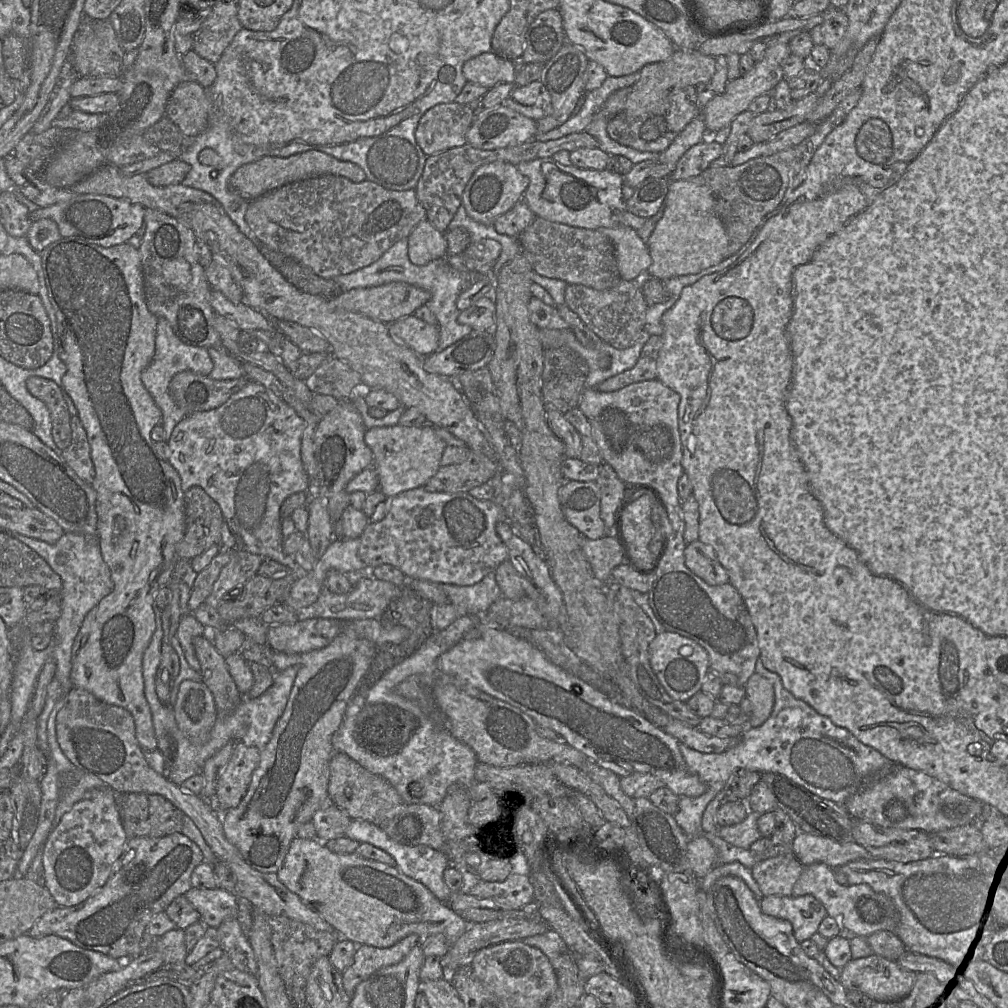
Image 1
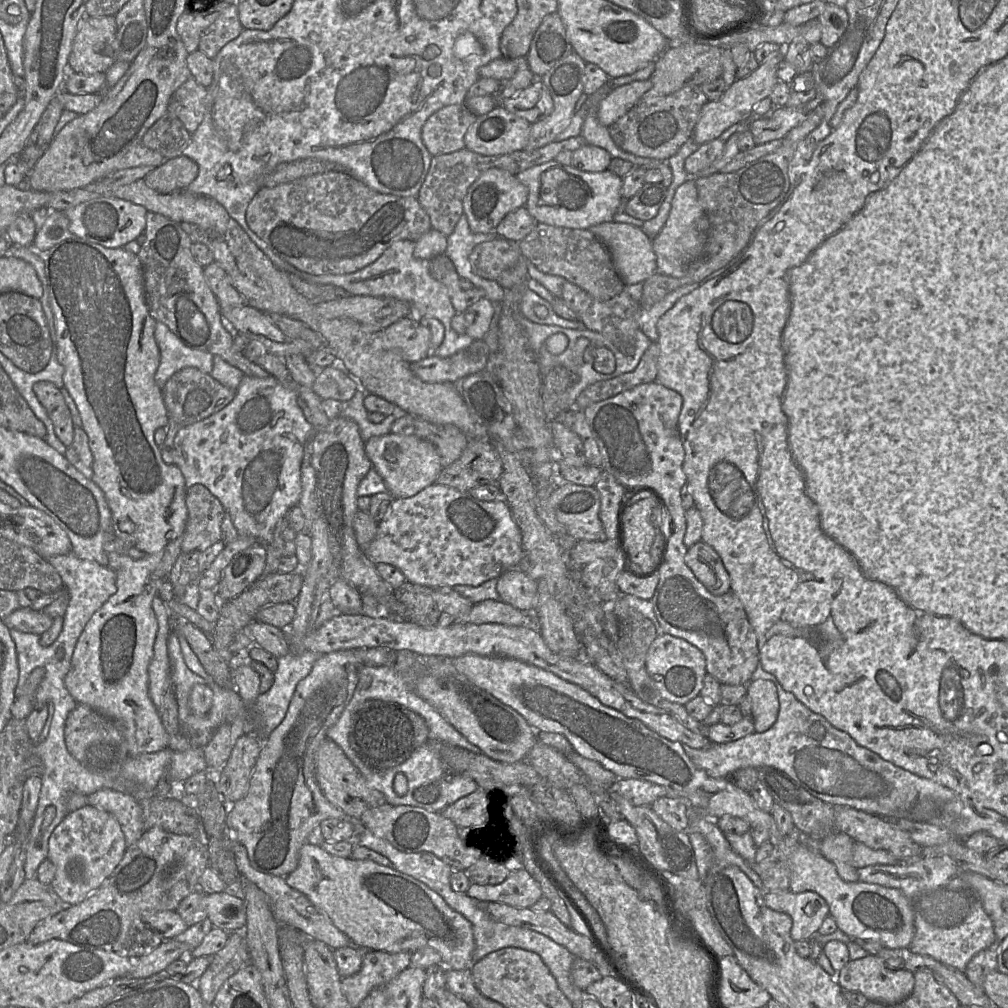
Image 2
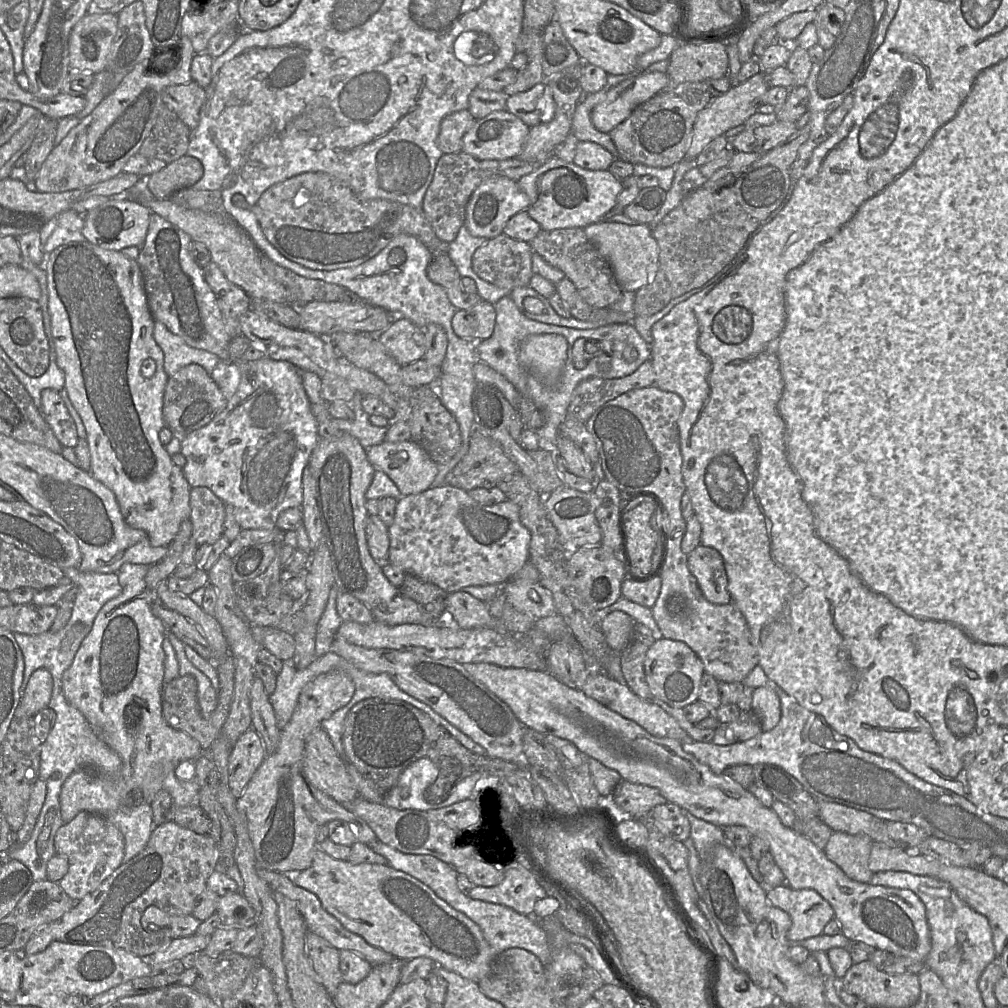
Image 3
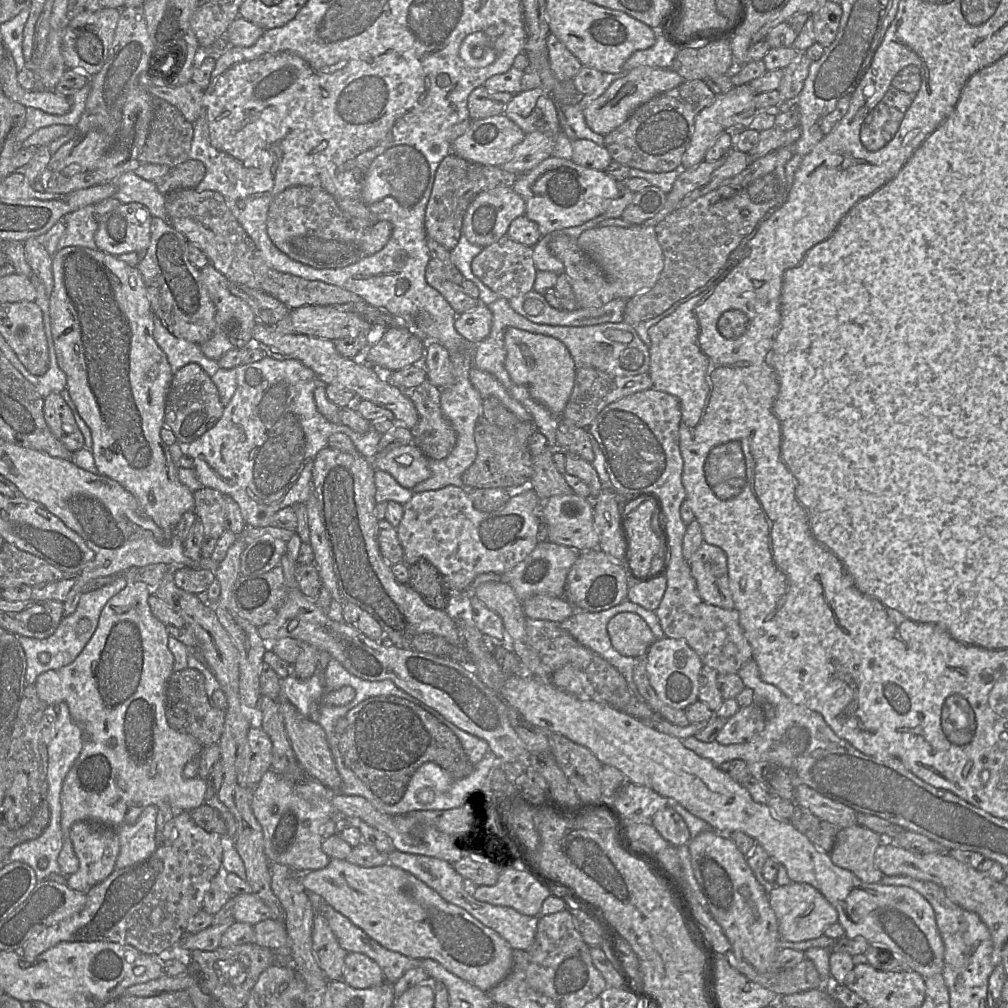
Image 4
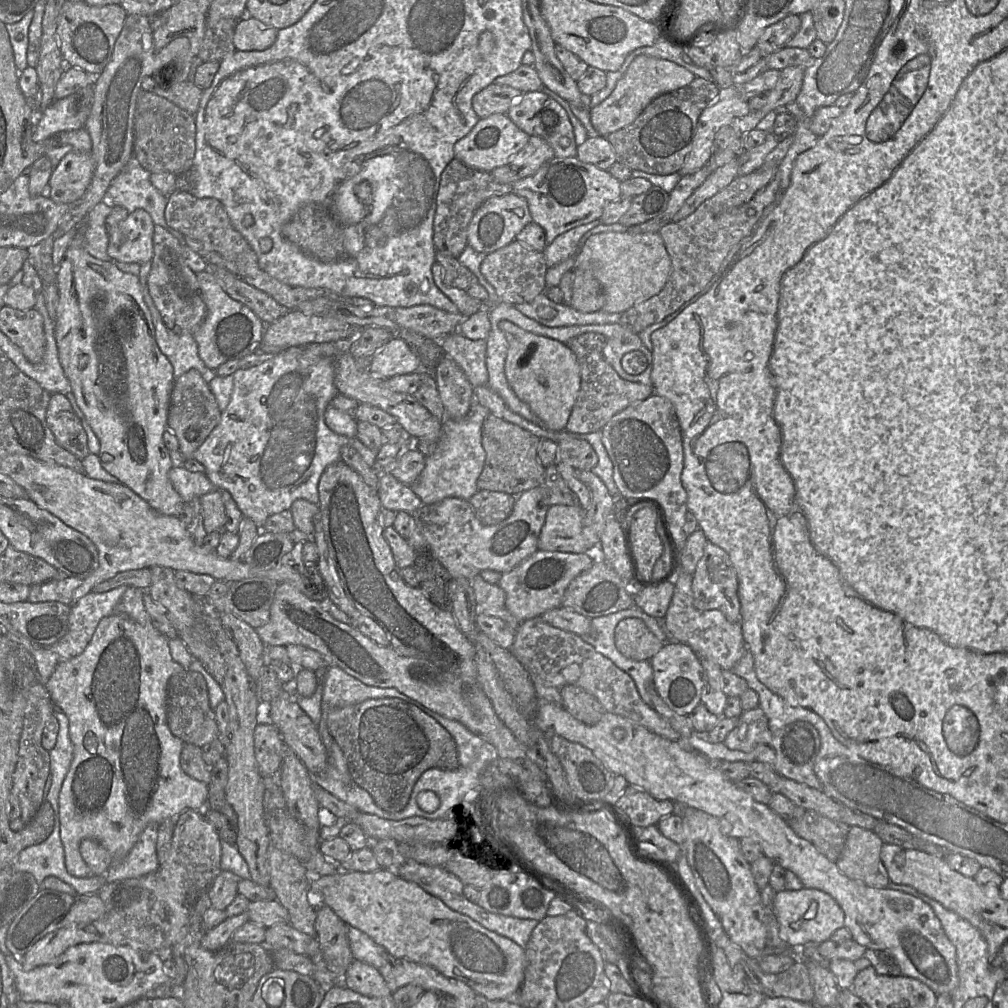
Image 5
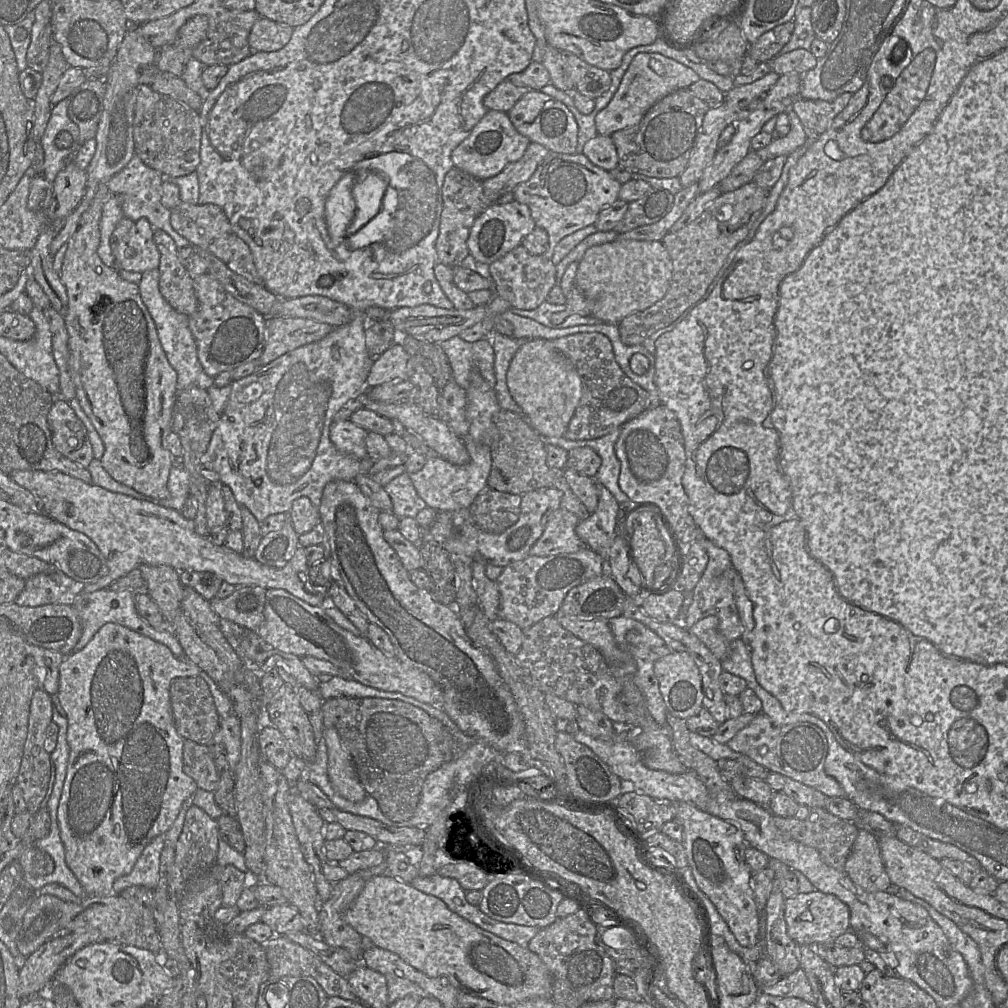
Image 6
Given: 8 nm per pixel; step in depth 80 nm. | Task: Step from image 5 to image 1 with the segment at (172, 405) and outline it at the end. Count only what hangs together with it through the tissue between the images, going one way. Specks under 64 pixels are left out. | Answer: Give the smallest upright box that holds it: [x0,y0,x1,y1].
[169,371,248,415]

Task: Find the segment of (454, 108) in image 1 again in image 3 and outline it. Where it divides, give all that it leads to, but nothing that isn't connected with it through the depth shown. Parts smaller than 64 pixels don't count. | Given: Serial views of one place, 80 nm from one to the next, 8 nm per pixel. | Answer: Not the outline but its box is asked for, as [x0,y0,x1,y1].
[437,109,476,154]

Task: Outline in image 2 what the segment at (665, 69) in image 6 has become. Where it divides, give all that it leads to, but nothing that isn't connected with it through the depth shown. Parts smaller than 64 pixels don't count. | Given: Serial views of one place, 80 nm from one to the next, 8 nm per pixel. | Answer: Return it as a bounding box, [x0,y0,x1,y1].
[598,79,652,128]

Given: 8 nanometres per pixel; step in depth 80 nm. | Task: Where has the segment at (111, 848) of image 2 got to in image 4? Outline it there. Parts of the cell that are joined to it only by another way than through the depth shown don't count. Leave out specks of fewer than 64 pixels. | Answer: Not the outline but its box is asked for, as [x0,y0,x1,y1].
[66,821,120,893]

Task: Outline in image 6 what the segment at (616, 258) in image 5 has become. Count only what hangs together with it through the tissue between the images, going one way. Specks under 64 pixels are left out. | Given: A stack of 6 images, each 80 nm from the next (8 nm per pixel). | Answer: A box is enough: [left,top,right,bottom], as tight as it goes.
[575,240,672,324]

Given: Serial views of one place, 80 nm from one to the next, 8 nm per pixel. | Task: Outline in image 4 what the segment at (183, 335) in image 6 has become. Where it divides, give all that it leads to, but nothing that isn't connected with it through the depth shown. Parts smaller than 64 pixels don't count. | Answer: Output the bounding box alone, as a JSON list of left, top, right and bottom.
[153,314,219,377]

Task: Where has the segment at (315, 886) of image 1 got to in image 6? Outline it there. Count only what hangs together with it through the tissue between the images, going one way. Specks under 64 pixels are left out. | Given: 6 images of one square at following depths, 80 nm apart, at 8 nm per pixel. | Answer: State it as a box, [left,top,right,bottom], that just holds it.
[345,873,552,1005]

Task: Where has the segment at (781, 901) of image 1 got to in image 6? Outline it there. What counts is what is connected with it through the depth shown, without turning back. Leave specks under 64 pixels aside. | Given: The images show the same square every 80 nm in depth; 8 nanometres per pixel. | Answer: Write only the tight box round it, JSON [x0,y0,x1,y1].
[784,891,850,947]

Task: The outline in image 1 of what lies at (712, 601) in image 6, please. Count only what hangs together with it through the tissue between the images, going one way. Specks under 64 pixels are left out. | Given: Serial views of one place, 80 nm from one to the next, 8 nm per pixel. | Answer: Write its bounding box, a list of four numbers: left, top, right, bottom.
[685,540,729,585]

